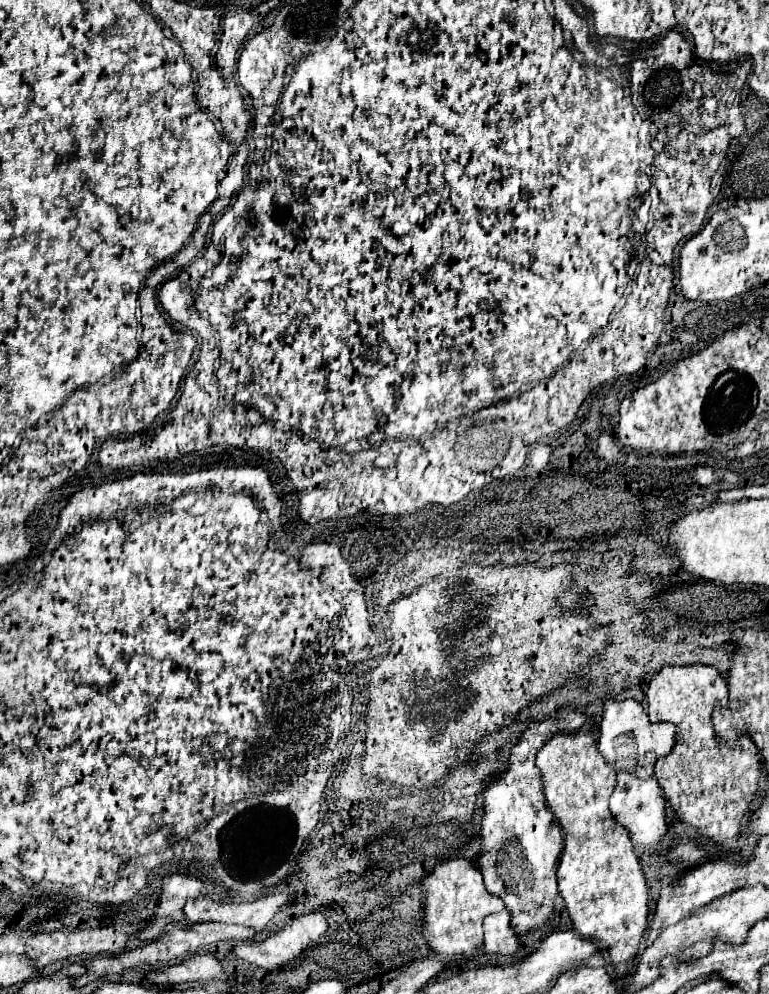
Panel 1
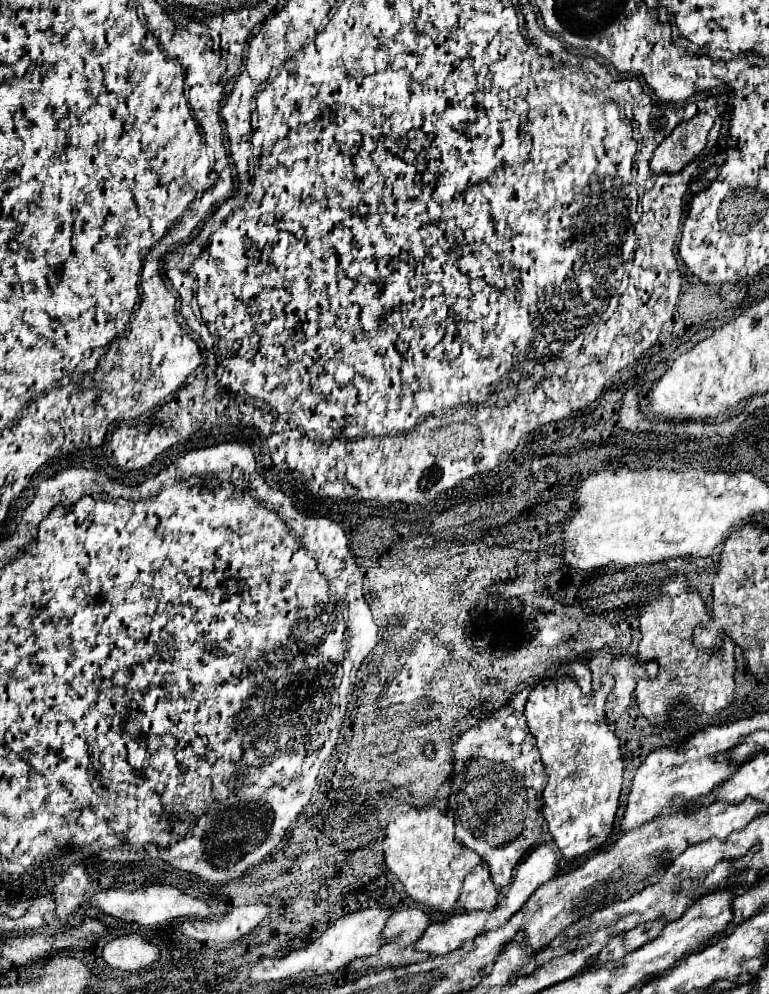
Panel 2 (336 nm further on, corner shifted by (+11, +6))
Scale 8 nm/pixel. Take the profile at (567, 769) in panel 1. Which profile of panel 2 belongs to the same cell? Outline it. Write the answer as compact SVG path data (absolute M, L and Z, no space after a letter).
M564 677L564 679L556 679L552 683L548 683L546 687L536 687L530 691L528 695L528 701L526 701L526 723L528 723L528 729L530 733L536 737L536 743L538 743L538 749L540 749L540 755L542 755L542 763L544 763L544 769L548 773L548 785L544 789L544 819L548 823L548 831L556 843L556 847L562 851L564 859L566 861L574 861L578 857L584 857L588 855L590 851L598 851L602 845L608 845L612 833L614 833L614 821L616 821L616 813L618 813L618 799L620 799L620 789L622 789L622 753L620 753L620 743L618 743L618 737L614 731L610 731L610 725L606 723L606 717L604 717L604 709L602 709L602 703L600 699L596 699L598 693L590 693L590 695L584 695L580 691L580 687L570 679L570 677Z

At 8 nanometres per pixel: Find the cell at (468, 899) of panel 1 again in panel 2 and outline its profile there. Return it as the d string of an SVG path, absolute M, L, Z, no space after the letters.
M406 803L398 805L390 813L384 839L384 861L386 867L400 879L410 899L438 913L454 911L466 873L482 863L474 851L456 841L450 809L442 809L442 805L426 809Z

